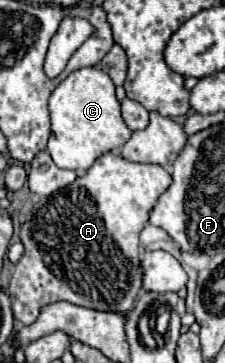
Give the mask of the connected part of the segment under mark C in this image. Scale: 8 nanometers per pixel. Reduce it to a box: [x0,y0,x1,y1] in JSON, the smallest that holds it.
[48,66,132,170]

